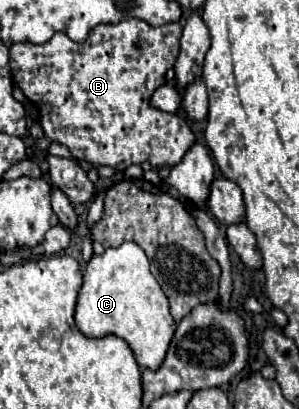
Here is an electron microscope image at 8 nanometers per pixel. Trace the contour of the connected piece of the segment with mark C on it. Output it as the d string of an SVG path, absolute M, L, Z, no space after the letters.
M136 242L106 248L102 256L94 256L86 264L84 284L74 308L74 322L84 336L120 336L132 348L138 366L150 370L162 366L176 330L168 298L152 276L150 262Z

